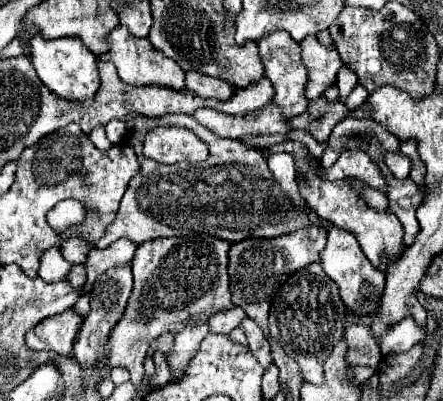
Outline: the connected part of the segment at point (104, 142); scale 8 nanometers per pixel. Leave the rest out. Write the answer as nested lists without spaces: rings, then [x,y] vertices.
[[[98,126],[98,130],[92,130],[92,132],[90,132],[90,140],[92,140],[92,144],[98,146],[100,150],[108,150],[108,148],[112,146],[112,144],[108,142],[108,138],[106,138],[104,126]]]

